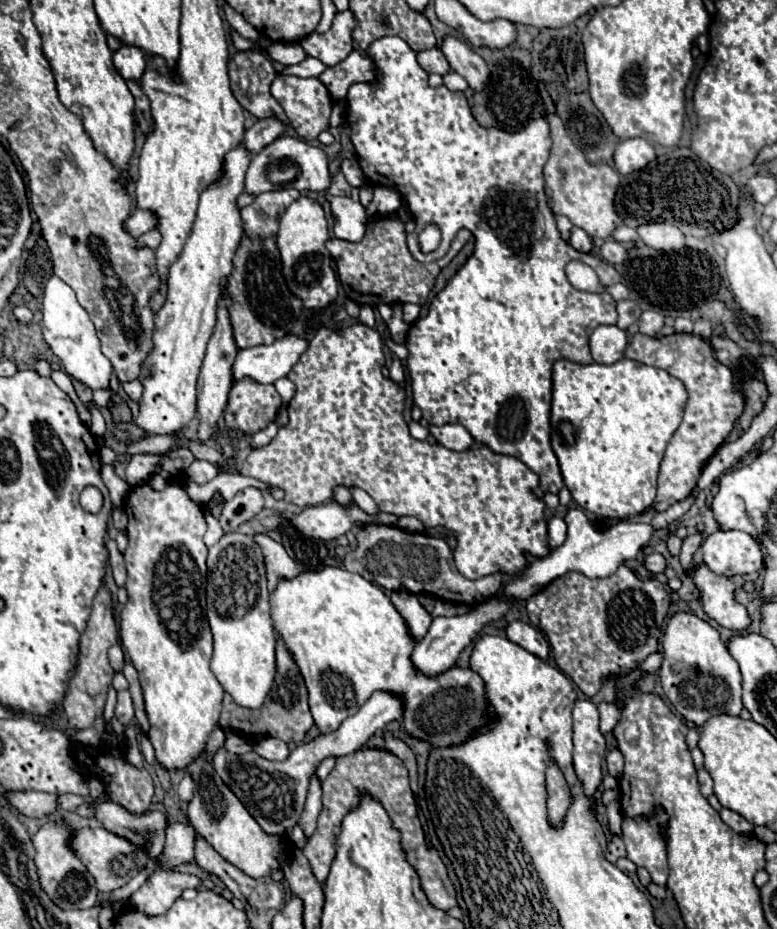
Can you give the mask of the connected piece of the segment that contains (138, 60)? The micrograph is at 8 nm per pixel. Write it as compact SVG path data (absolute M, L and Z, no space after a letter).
M119 48L113 54L113 64L117 68L117 72L123 76L123 80L135 80L141 84L143 72L147 68L147 60L143 56L143 52L139 52L139 48Z

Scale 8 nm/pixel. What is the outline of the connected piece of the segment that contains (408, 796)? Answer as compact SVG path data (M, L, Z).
M357 750L353 754L339 756L335 762L335 768L323 782L323 810L317 818L317 828L315 828L313 836L307 840L307 844L303 848L303 854L307 856L307 860L311 864L311 872L317 878L317 882L323 884L329 874L329 866L333 860L333 842L335 842L335 836L339 834L339 824L341 824L343 816L351 808L355 808L355 804L359 802L359 792L371 792L375 798L379 798L383 808L387 808L387 814L391 816L395 828L401 830L407 860L411 860L413 868L419 872L423 892L427 892L427 898L431 900L431 904L435 904L435 908L441 908L441 910L449 910L449 908L457 906L457 898L447 892L443 880L437 874L437 866L443 864L439 858L439 852L435 848L429 848L425 842L421 820L417 816L415 798L409 788L407 768L403 766L403 762L397 756L393 756L387 750Z

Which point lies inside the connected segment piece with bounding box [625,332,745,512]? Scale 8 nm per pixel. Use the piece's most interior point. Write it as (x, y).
(715, 402)

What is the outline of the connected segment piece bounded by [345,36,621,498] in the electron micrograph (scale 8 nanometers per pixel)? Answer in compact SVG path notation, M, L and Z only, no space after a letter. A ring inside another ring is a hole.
M379 38L367 52L371 52L379 68L379 84L353 84L345 110L351 142L367 184L389 186L401 194L415 220L415 230L407 236L407 246L419 262L433 262L445 256L461 228L467 228L475 236L475 252L433 298L429 314L409 328L405 346L409 350L407 370L413 402L421 408L427 424L461 424L477 442L489 446L493 452L523 460L541 478L541 498L543 492L557 494L563 488L563 478L549 442L553 362L565 358L577 364L591 364L589 336L601 324L617 324L617 302L611 294L575 290L565 276L565 264L569 260L581 260L593 266L603 286L621 282L621 274L611 264L605 262L603 266L599 258L571 248L555 226L555 214L551 212L543 178L543 164L549 158L553 142L545 118L533 120L519 132L485 128L473 118L463 92L449 90L447 86L429 86L429 76L417 64L415 50L401 38ZM431 222L441 228L447 246L423 254L417 236Z

